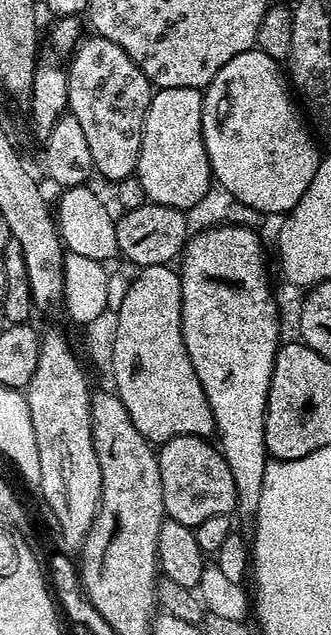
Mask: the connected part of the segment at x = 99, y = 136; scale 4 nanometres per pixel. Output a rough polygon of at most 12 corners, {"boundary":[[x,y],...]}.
{"boundary":[[84,37],[67,109],[94,173],[139,169],[151,81],[113,40]]}

